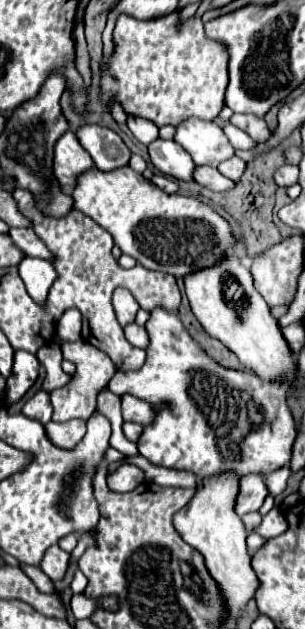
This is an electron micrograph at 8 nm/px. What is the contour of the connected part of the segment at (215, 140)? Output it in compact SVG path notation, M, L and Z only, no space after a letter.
M190 117L176 127L174 141L190 153L194 165L218 167L224 159L234 155L234 147L216 121Z

